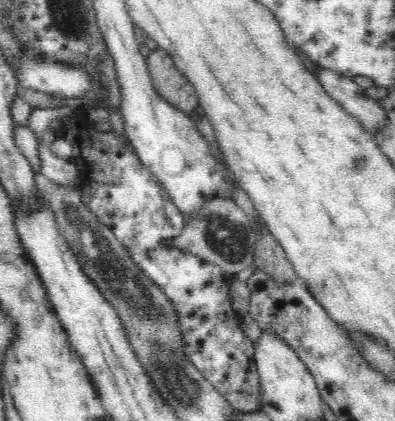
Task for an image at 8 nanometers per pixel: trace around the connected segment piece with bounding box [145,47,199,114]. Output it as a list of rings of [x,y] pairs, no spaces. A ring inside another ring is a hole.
[[[164,49],[151,50],[145,61],[154,88],[162,98],[188,114],[199,105],[195,88],[177,70],[172,57]]]

